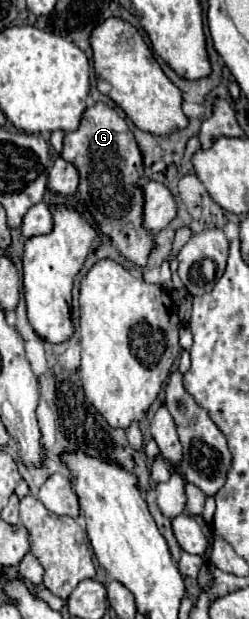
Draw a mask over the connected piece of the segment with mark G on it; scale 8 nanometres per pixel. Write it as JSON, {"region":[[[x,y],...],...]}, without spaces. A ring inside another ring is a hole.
{"region":[[[94,103],[84,111],[80,127],[64,135],[62,157],[74,163],[80,173],[76,199],[92,213],[114,247],[132,263],[144,267],[152,237],[142,227],[142,189],[136,187],[142,177],[142,155],[126,121],[106,103]]]}

